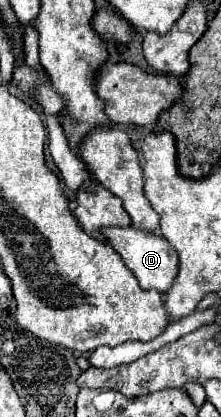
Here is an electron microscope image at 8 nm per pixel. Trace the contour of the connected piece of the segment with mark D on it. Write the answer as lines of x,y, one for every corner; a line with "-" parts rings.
127,226
127,228
101,228
101,234
105,236
107,244
121,256
121,260
127,264
127,268
135,274
139,286
143,290
159,290
161,294
167,294
167,290
173,284
173,278
179,270
179,258
175,248
161,236
155,232
141,232
139,228

